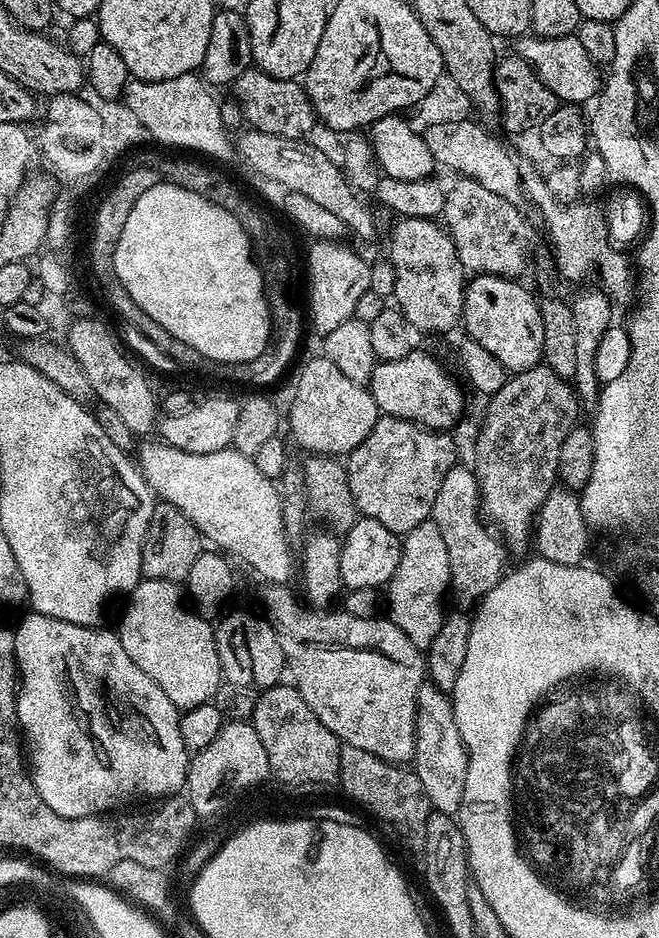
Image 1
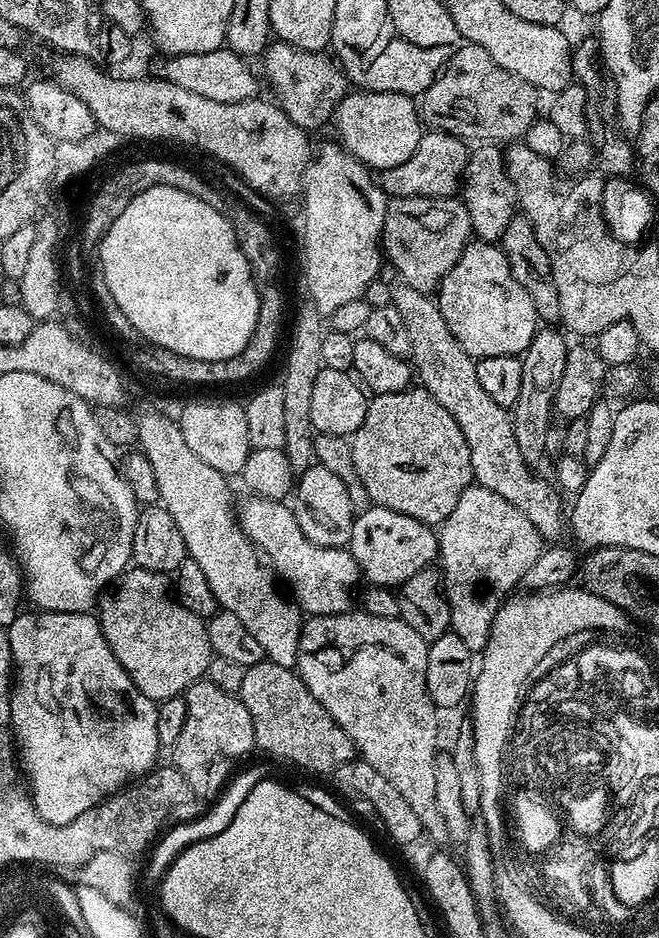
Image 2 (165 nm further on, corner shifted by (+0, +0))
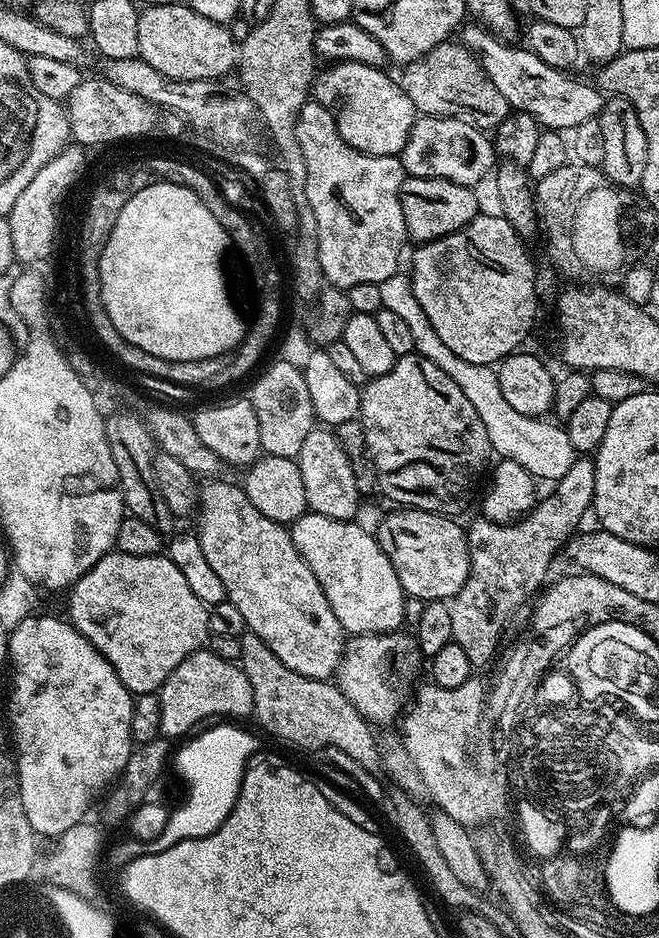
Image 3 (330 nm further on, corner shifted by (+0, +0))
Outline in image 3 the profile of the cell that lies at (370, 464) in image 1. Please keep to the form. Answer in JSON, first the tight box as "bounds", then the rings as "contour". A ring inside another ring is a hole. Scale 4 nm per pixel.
{"bounds":[358,354,493,517],"contour":[[[418,354],[397,356],[389,372],[371,377],[363,385],[358,419],[364,427],[366,450],[376,471],[376,487],[381,493],[384,491],[396,506],[455,517],[460,514],[456,512],[467,506],[480,471],[489,467],[488,456],[493,455],[478,410],[470,406],[466,394],[462,394],[460,387],[443,370],[438,370],[434,362]]]}

